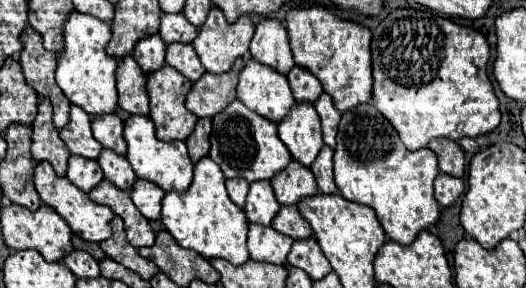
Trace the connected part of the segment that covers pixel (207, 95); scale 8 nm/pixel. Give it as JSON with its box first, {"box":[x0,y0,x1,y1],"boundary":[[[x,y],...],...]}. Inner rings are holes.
{"box":[185,58,243,118],"boundary":[[[237,58],[229,72],[223,74],[205,72],[197,82],[193,82],[185,106],[199,118],[215,116],[215,112],[223,110],[223,106],[227,106],[227,102],[235,98],[237,76],[241,68],[243,68],[243,58]]]}

